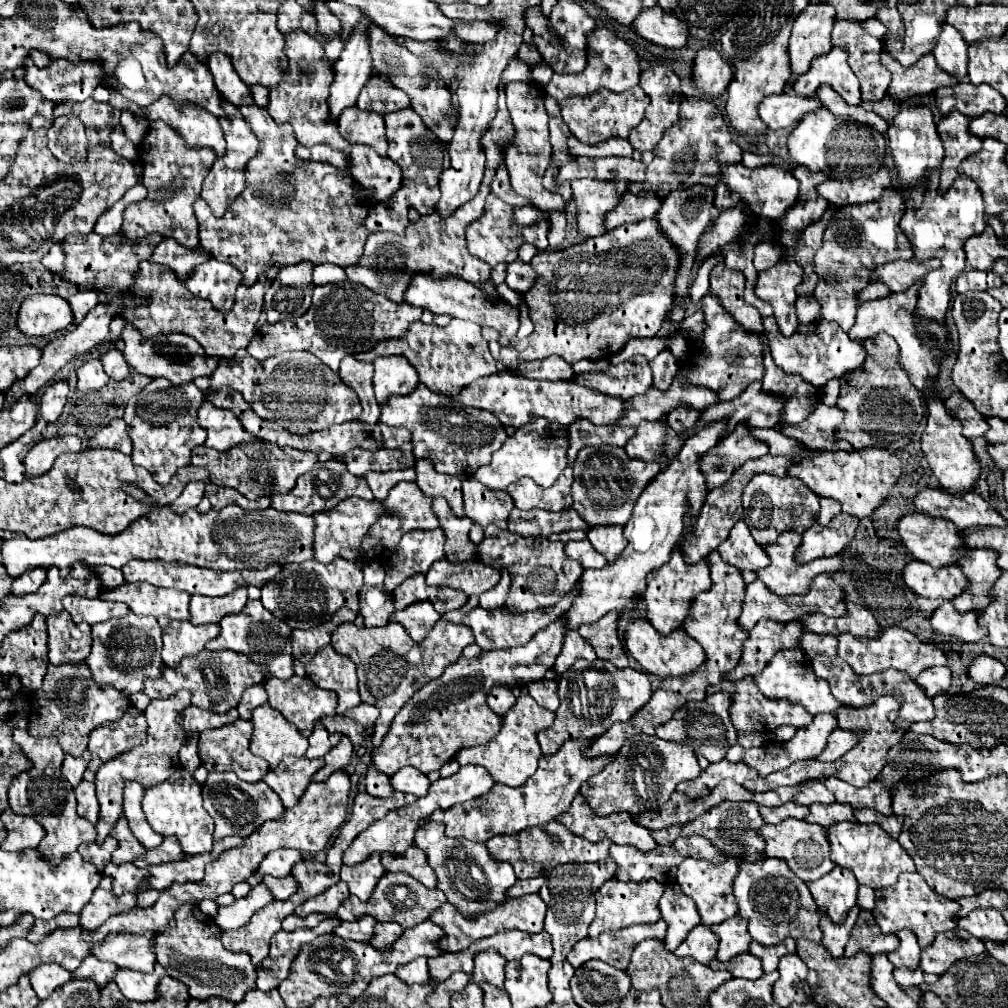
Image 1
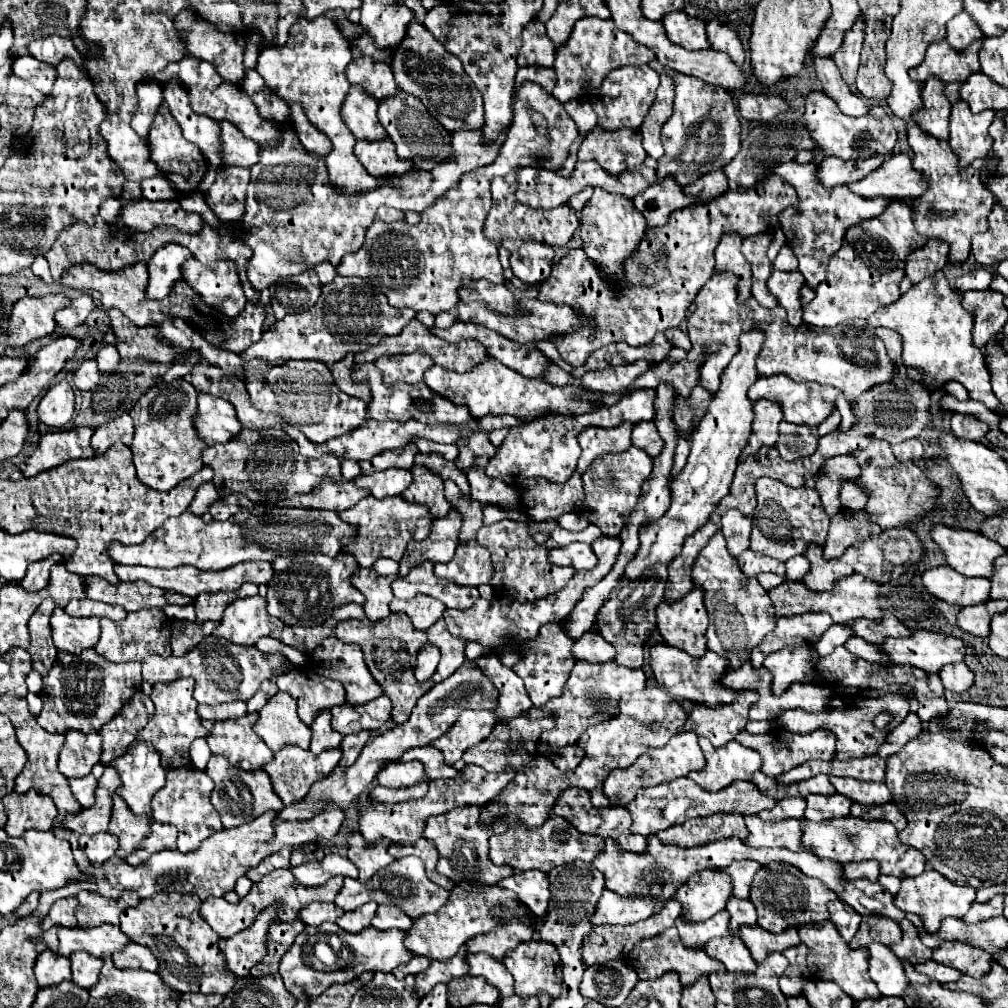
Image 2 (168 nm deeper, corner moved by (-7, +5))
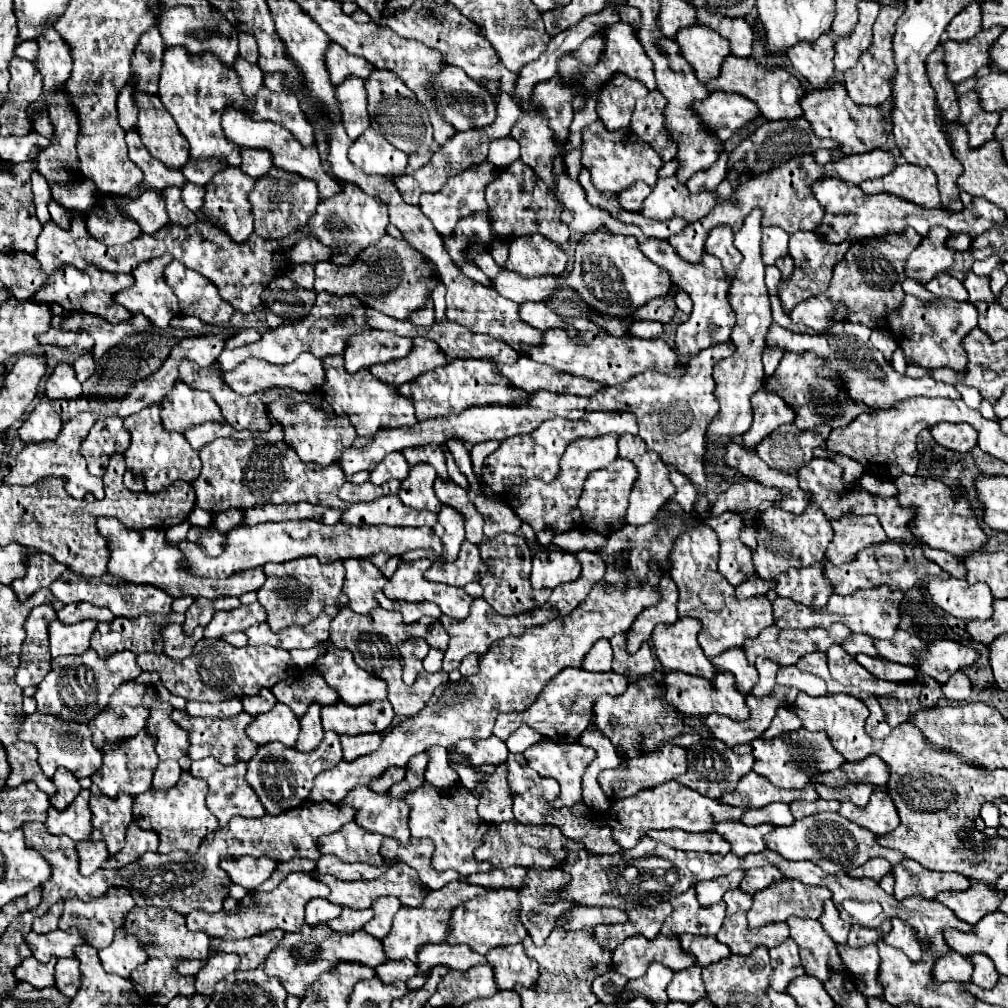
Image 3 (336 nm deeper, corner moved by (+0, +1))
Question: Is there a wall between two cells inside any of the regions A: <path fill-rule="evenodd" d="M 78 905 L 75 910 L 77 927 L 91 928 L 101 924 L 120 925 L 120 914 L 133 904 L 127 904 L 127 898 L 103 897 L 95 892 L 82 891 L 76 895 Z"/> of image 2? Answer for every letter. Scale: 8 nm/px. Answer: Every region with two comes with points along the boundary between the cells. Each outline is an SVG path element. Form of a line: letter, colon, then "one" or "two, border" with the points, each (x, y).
A: one

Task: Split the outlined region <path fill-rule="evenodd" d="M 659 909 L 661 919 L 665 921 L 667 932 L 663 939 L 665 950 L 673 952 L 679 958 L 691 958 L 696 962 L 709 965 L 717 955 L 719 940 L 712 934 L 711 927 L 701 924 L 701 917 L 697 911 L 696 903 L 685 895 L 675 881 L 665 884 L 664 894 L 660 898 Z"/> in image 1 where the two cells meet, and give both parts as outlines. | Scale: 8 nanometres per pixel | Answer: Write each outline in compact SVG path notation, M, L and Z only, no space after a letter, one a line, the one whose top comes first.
M675 881L665 884L659 909L661 919L667 926L663 945L665 950L673 952L686 939L690 930L701 924L701 917L696 903L680 890Z
M699 924L690 930L686 939L673 951L673 955L709 965L717 955L718 946L719 940L716 934L712 934L711 927Z

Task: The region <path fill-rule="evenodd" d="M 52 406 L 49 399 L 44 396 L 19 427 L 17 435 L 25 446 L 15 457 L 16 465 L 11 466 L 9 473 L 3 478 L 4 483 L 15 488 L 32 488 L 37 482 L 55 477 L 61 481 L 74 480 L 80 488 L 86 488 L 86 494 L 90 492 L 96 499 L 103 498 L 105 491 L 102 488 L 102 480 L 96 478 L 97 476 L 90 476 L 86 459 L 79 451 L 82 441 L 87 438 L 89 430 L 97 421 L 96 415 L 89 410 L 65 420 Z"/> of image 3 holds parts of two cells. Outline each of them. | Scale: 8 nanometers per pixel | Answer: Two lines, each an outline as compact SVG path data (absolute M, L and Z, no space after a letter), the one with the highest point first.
M44 396L19 427L17 435L25 445L59 437L65 419L52 406L49 399Z
M90 410L82 412L74 418L64 420L60 435L56 439L25 445L15 457L16 465L11 466L9 473L3 478L4 483L15 488L32 488L37 482L55 477L60 478L61 481L74 480L80 488L86 488L86 494L90 492L96 499L103 498L105 491L102 488L102 480L96 478L97 476L90 476L86 467L86 459L79 451L82 441L87 438L89 430L96 421L96 415Z

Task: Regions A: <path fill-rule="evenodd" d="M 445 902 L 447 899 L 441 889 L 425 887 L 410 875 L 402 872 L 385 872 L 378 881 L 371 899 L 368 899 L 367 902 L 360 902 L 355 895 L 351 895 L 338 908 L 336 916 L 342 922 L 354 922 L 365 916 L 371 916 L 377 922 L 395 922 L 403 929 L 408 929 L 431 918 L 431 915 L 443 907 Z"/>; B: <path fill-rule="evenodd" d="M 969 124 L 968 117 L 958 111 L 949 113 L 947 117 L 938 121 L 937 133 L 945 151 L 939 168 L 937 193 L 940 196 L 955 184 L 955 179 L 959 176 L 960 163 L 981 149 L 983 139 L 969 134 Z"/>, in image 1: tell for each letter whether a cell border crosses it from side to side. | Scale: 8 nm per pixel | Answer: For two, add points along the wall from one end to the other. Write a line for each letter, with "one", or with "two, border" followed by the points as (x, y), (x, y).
A: one
B: one

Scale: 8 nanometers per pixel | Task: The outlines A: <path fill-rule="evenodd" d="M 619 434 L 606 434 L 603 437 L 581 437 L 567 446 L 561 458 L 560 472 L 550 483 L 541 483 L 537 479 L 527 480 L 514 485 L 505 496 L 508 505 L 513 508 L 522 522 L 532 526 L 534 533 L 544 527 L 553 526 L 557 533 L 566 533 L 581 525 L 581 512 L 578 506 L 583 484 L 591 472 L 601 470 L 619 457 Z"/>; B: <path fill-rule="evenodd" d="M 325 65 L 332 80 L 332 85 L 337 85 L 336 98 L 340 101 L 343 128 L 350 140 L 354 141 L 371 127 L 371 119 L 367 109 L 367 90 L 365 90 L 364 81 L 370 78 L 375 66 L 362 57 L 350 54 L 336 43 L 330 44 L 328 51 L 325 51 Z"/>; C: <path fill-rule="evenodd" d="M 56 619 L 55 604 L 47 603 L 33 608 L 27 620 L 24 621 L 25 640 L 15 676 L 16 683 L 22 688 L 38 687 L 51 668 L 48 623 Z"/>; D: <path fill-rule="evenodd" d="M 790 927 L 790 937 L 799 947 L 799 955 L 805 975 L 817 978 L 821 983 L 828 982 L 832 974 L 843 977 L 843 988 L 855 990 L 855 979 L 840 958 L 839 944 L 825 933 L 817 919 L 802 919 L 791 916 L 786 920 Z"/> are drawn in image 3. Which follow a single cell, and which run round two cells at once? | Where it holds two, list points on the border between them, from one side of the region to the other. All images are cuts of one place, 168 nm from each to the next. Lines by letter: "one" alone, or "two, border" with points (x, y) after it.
A: one
B: two, border (363, 81), (356, 75), (352, 75), (346, 77), (337, 85)
C: one
D: one

